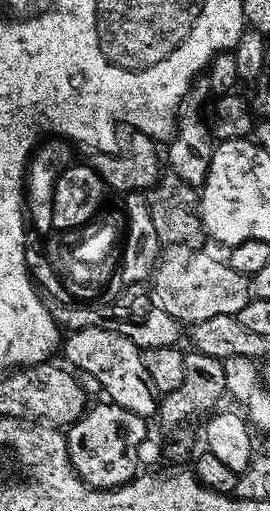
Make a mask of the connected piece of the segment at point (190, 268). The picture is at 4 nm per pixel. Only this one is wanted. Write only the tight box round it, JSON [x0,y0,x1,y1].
[151,245,251,326]

